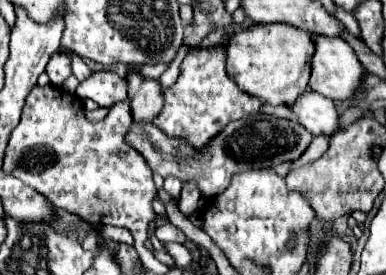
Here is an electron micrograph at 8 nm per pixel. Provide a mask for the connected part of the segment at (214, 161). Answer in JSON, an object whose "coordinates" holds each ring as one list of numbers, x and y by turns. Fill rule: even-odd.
{"coordinates":[[264,113,228,123,224,131,220,131,200,149,188,145,188,141,180,137,166,135,162,129,150,123,134,123,128,131,128,143,132,143,136,151,140,151,154,175,160,175,164,179,178,177,182,183,194,181,200,195,206,199,218,195,220,191,224,191,224,187,228,187,230,177,238,173,238,165,246,169,270,169,280,163,298,159,306,151,310,141,312,133,306,131,298,121,280,119]]}

